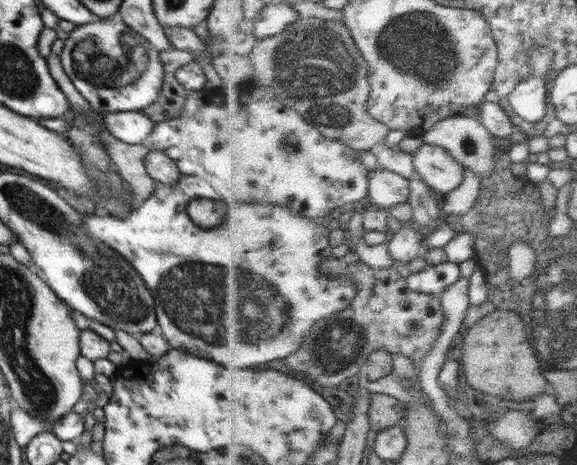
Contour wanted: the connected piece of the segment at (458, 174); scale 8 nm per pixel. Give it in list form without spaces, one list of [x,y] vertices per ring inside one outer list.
[[[426,144],[419,148],[415,153],[415,166],[417,173],[433,188],[433,190],[442,198],[456,188],[460,188],[465,181],[467,169],[446,150],[443,146],[435,144]]]

